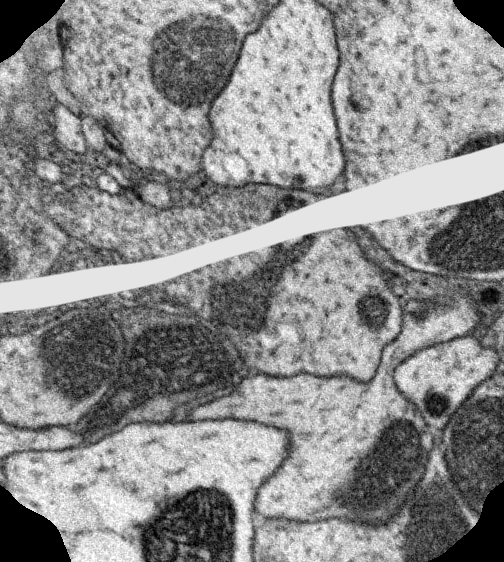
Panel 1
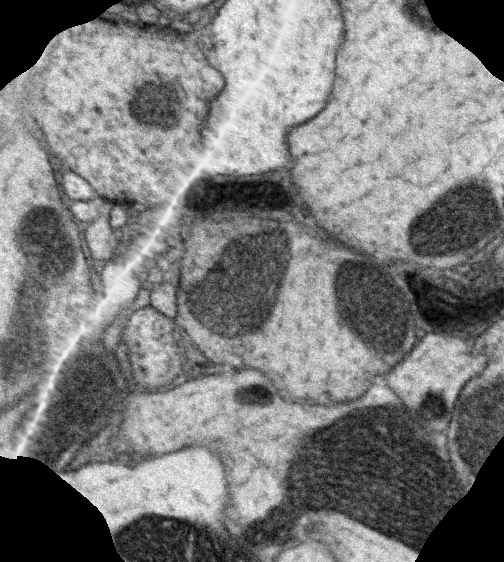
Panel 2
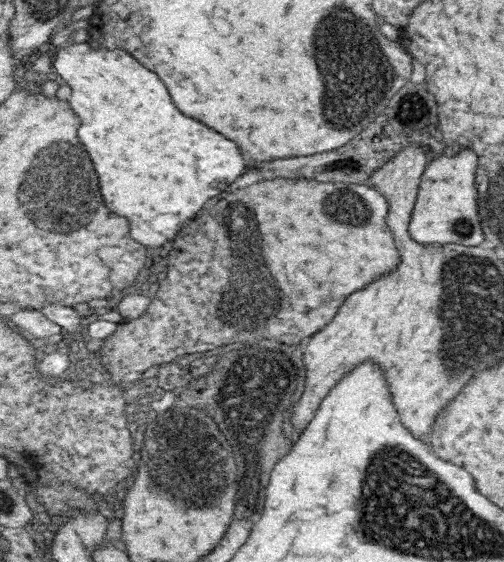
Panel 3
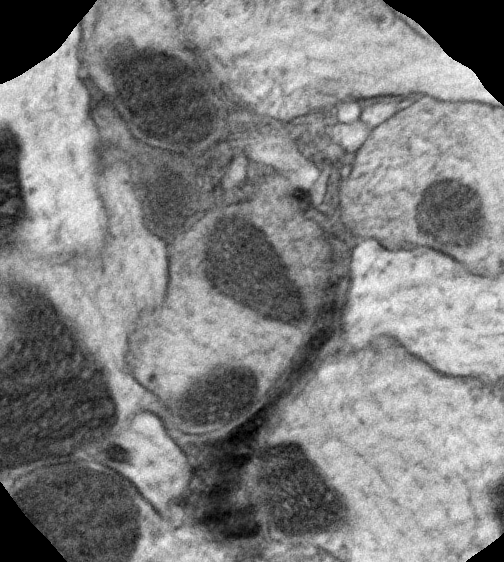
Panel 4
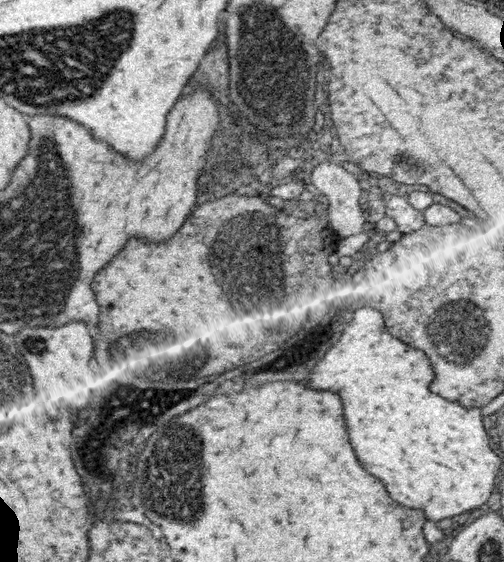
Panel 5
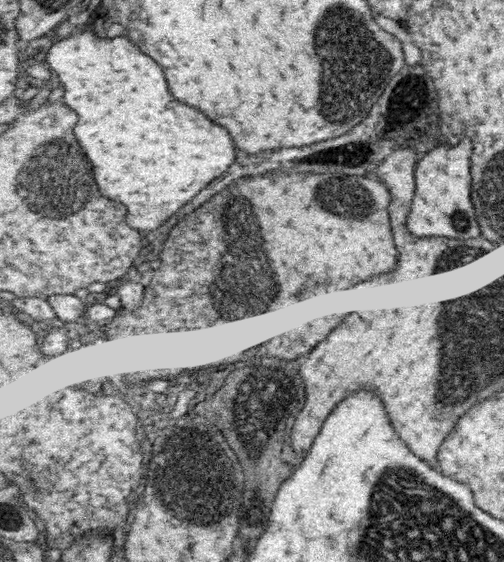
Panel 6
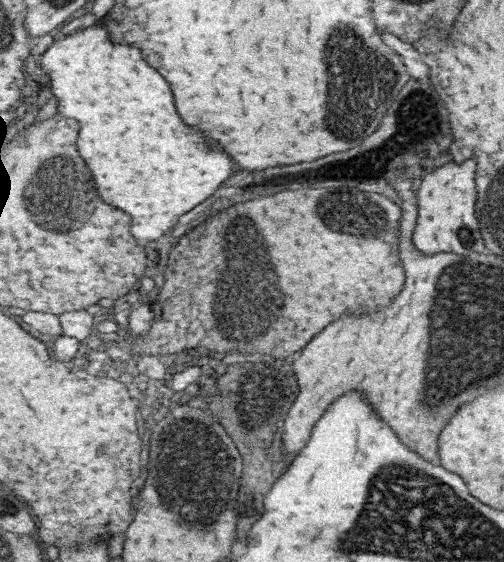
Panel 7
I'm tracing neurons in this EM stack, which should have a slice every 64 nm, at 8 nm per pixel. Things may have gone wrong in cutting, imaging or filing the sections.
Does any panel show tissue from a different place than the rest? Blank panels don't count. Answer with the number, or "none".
none

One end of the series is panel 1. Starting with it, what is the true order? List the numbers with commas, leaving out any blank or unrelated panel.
1, 3, 6, 7, 4, 5, 2

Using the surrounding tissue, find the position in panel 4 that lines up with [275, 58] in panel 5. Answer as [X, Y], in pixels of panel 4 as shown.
[149, 79]

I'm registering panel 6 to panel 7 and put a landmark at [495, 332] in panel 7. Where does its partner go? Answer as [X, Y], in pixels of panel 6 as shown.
[500, 346]

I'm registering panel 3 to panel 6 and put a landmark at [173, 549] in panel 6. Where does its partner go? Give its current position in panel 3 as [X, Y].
[170, 541]

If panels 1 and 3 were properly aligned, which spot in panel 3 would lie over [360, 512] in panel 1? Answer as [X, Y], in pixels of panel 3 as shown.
[485, 347]

